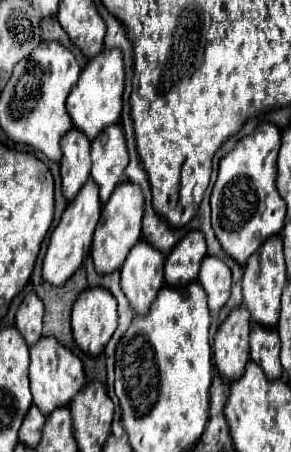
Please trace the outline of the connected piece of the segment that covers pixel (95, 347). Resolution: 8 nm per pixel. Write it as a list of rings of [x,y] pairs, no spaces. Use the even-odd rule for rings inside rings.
[[[100,286],[78,294],[72,308],[72,332],[82,352],[98,356],[116,330],[116,298]]]

